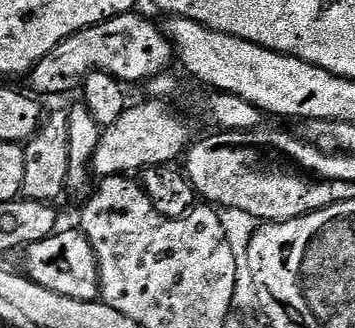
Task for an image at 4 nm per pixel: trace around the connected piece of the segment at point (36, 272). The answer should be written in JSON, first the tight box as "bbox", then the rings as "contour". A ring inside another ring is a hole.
{"bbox":[25,231,100,301],"contour":[[[55,231],[51,237],[40,239],[27,245],[25,276],[36,282],[40,287],[52,291],[56,295],[64,295],[77,301],[98,301],[100,297],[100,270],[94,248],[81,232],[62,233]]]}

